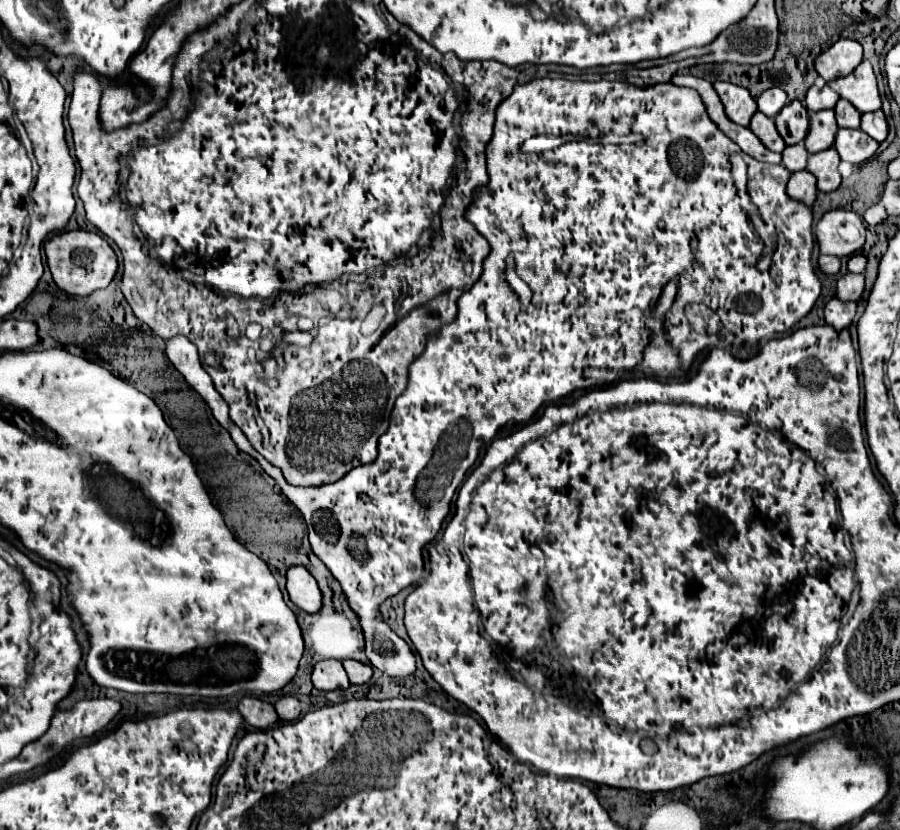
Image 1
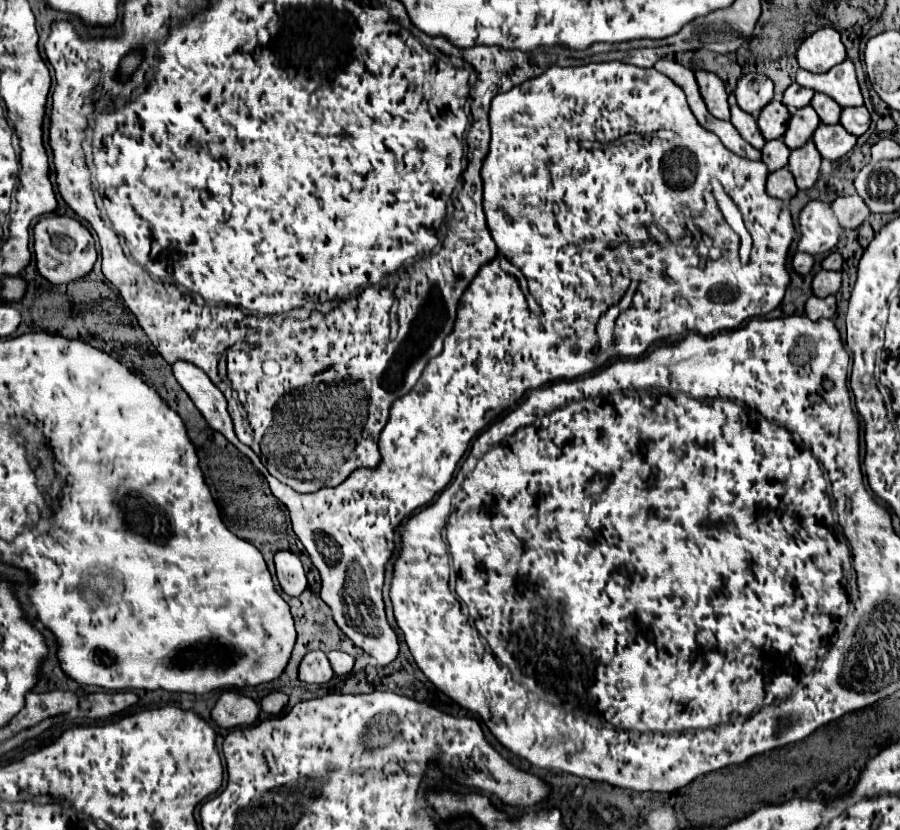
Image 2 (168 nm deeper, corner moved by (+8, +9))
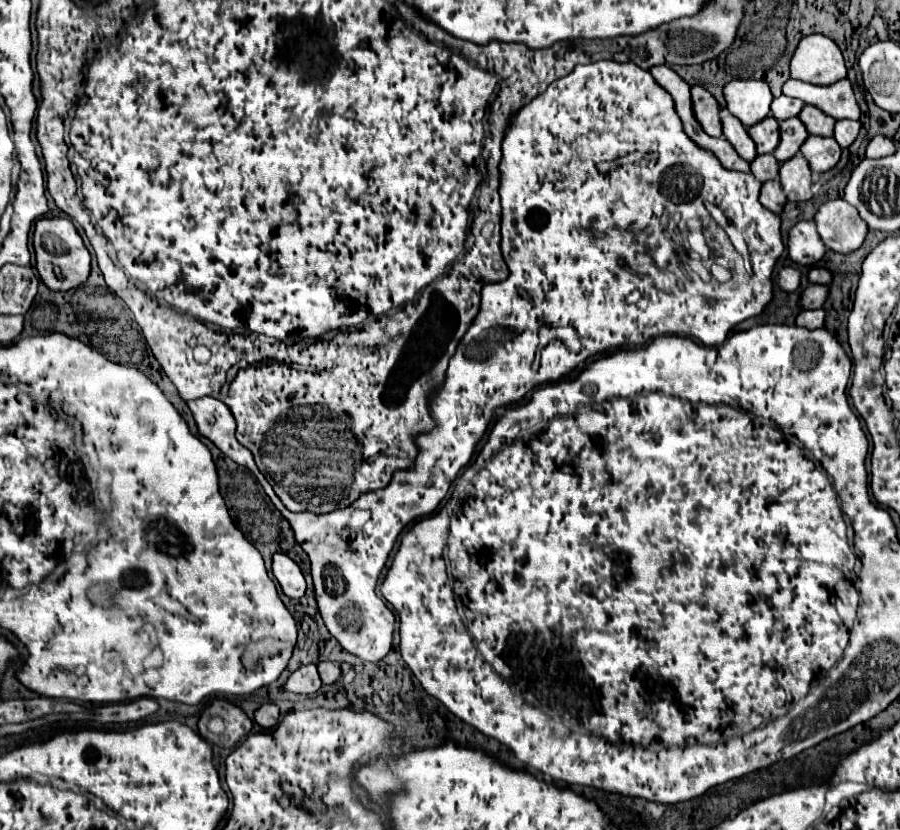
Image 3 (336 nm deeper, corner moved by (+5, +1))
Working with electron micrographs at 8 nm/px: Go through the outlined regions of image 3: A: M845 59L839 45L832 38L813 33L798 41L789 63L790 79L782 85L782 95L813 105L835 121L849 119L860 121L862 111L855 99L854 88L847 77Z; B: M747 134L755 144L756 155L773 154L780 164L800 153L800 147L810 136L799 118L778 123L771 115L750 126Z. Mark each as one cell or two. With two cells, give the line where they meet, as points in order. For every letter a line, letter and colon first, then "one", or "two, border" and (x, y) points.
A: two, border (845, 77), (829, 85), (816, 85), (793, 77), (790, 78)
B: two, border (779, 123), (778, 143), (772, 153)

